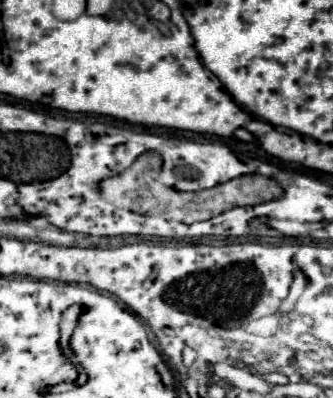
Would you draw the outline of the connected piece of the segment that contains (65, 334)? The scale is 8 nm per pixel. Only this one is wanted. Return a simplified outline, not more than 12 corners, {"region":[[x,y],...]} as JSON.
{"region":[[70,306],[59,321],[59,346],[71,362],[77,362],[69,347],[83,307]]}

